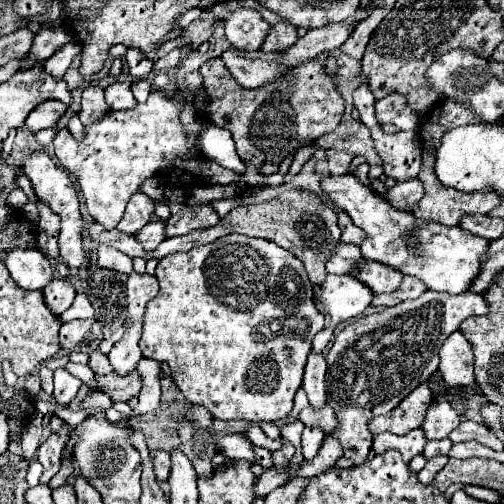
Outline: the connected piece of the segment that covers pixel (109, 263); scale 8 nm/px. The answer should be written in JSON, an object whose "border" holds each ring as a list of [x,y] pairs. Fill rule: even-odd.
{"border":[[[100,246],[98,248],[98,266],[130,274],[132,272],[132,258],[110,248],[110,246]]]}

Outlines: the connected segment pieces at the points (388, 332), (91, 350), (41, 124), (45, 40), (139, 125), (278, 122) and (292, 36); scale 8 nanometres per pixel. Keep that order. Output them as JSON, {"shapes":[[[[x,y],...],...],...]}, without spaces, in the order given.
{"shapes":[[[[426,290],[420,298],[358,318],[336,336],[326,356],[326,404],[334,410],[338,426],[328,436],[340,442],[350,462],[362,464],[368,458],[372,446],[372,434],[366,426],[368,420],[388,414],[416,386],[428,382],[438,370],[438,350],[444,340],[456,332],[466,318],[484,316],[488,312],[490,304],[484,294],[464,292],[452,296],[448,292]]],[[[84,344],[82,348],[88,352],[88,366],[92,368],[94,374],[104,374],[106,376],[106,374],[112,372],[112,366],[110,366],[108,358],[98,348],[94,348],[92,344]]],[[[46,100],[44,104],[40,104],[40,108],[34,108],[30,114],[28,114],[28,120],[26,120],[26,126],[36,134],[44,128],[50,128],[58,122],[58,118],[64,114],[66,110],[66,104],[60,104],[60,100]]],[[[40,28],[40,32],[36,34],[36,42],[30,48],[28,54],[34,54],[42,60],[50,58],[58,48],[62,48],[66,42],[72,42],[72,36],[64,30],[64,28],[56,28],[56,30],[48,30],[48,28]]],[[[154,90],[144,104],[132,110],[108,112],[104,118],[84,126],[84,138],[76,140],[68,128],[62,128],[54,136],[54,152],[62,168],[78,182],[82,196],[86,198],[88,214],[112,230],[120,222],[126,204],[132,194],[140,192],[144,180],[160,178],[172,188],[196,188],[204,186],[204,176],[188,172],[186,162],[192,160],[192,150],[188,148],[190,134],[180,122],[180,112],[188,102],[184,90],[162,92]]],[[[220,58],[204,62],[200,66],[200,74],[204,78],[206,92],[212,96],[212,102],[206,108],[206,120],[230,130],[238,156],[252,162],[256,168],[264,160],[282,162],[298,140],[314,140],[334,132],[344,114],[344,100],[326,76],[324,64],[316,58],[290,68],[278,80],[254,90],[246,90],[236,84]]],[[[276,22],[270,26],[268,30],[268,36],[264,38],[264,44],[260,50],[264,52],[280,52],[288,46],[292,46],[294,42],[298,40],[298,32],[292,24],[286,24],[286,22]]]]}

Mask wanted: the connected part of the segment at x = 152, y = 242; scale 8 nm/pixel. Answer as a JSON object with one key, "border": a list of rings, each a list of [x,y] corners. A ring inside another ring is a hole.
{"border":[[[162,220],[146,224],[146,226],[136,234],[136,240],[142,244],[142,248],[144,248],[146,252],[154,252],[164,238],[166,238],[166,236],[164,236],[164,222],[162,222]]]}

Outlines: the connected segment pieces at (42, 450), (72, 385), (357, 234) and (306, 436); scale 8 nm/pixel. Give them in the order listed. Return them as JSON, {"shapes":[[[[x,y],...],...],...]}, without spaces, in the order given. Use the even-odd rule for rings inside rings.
{"shapes":[[[[64,422],[58,432],[52,432],[40,444],[40,448],[38,448],[38,460],[44,466],[44,474],[40,478],[42,484],[48,484],[48,480],[58,472],[58,468],[60,468],[60,456],[62,456],[62,450],[64,450],[64,444],[68,440],[70,430],[72,430],[72,426],[68,422]]],[[[58,368],[54,372],[54,398],[58,404],[68,404],[76,396],[80,386],[82,382],[72,376],[66,368]]],[[[340,212],[340,214],[338,214],[338,226],[340,226],[340,230],[342,230],[342,242],[344,242],[344,244],[356,244],[356,246],[360,246],[360,244],[364,242],[364,230],[358,228],[358,226],[350,220],[350,216],[348,216],[346,212]]],[[[305,427],[301,435],[302,453],[306,460],[313,459],[318,453],[325,434],[319,427]]]]}

